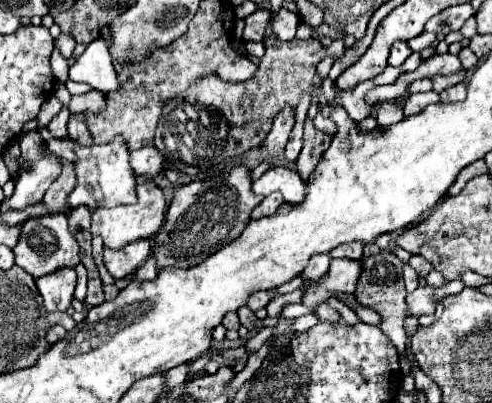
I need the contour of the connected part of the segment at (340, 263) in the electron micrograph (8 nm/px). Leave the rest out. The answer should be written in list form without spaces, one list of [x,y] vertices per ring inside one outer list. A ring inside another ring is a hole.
[[[332,259],[330,271],[318,283],[308,283],[304,287],[302,305],[316,309],[320,303],[336,295],[352,295],[360,277],[360,261]]]

